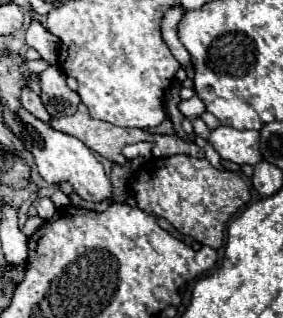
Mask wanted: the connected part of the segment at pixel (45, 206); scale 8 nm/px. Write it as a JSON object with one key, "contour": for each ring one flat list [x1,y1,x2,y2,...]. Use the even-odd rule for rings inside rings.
{"contour":[[40,199,38,205,36,205,36,211,38,211,38,217,40,217,40,219,48,221,48,219,54,215,56,207,54,207,54,203,52,203,50,199]]}

